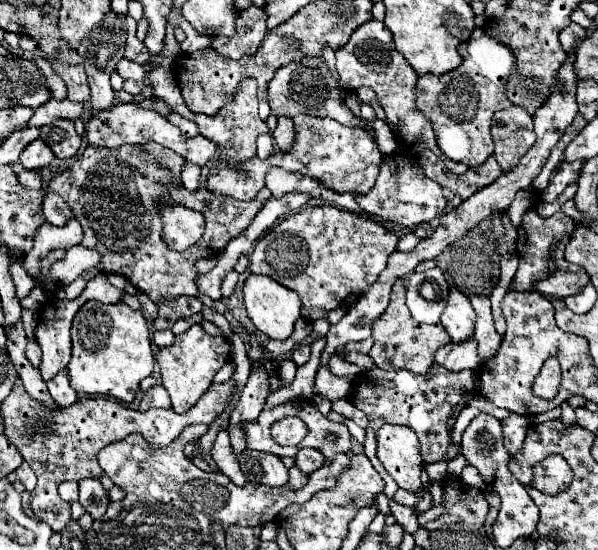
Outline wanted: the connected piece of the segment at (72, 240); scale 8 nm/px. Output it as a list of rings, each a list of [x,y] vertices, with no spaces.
[[[76,218],[70,220],[70,224],[66,224],[62,228],[52,226],[52,224],[44,224],[42,230],[36,232],[32,252],[28,252],[24,258],[24,268],[30,274],[40,274],[38,260],[42,256],[46,256],[54,248],[70,248],[70,246],[76,246],[80,242],[82,242],[82,228],[80,228],[80,222]]]

